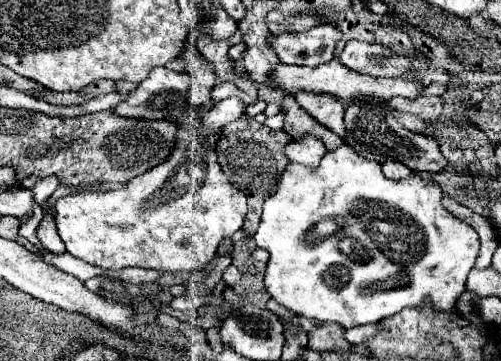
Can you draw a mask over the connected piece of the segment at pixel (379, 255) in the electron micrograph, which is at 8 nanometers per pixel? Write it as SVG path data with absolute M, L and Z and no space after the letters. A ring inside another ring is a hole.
M347 144L339 146L335 152L327 152L317 170L309 170L309 166L301 166L297 162L291 162L285 168L277 192L263 204L263 216L253 240L259 248L269 252L265 288L269 290L271 298L299 316L313 318L317 322L337 322L343 328L379 322L401 312L403 308L421 308L427 302L437 312L451 312L461 294L467 290L465 280L479 252L477 232L441 206L439 184L425 184L417 176L389 180L381 172L379 162L367 160ZM365 206L377 206L381 214L401 218L401 230L409 230L409 234L385 238L389 246L381 250L381 246L373 242L369 218L361 218L361 214L365 214ZM321 220L335 220L341 230L327 238L315 240L313 228Z

